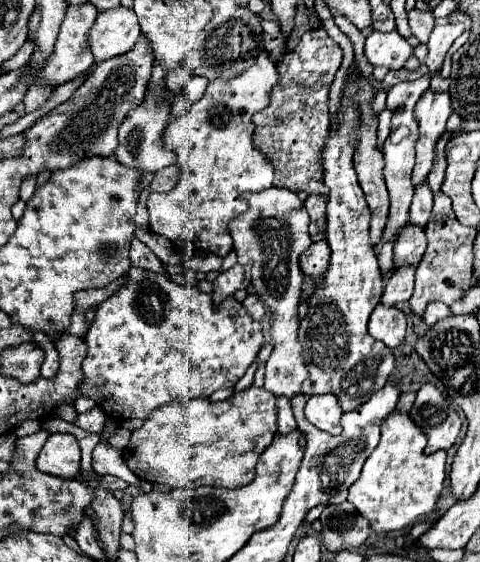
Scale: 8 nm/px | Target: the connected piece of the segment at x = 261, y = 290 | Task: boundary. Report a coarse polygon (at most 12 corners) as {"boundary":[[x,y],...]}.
{"boundary":[[293,191],[247,193],[233,251],[271,311],[265,389],[307,379],[297,339],[309,215]]}

